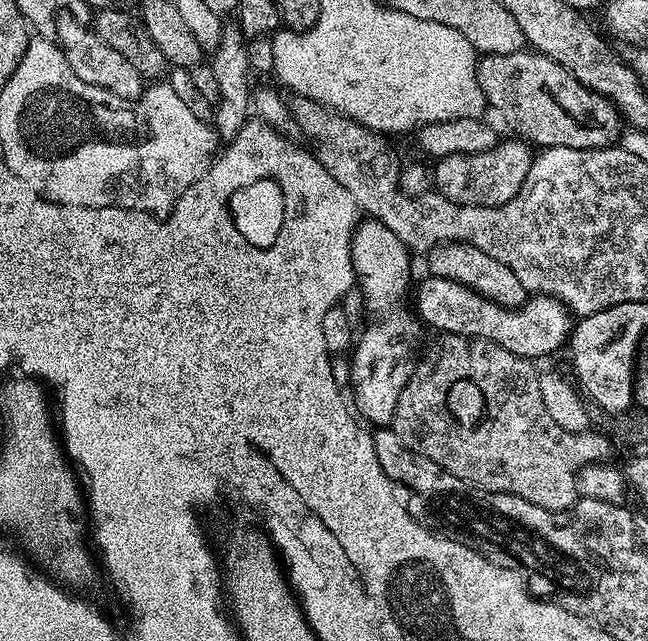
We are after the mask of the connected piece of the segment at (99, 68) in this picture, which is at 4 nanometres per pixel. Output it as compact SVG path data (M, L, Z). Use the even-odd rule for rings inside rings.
M61 11L55 19L55 37L64 51L68 64L78 74L78 78L98 88L113 92L117 99L125 102L135 102L140 99L146 87L144 77L120 52L92 33L83 21L77 20L69 12Z

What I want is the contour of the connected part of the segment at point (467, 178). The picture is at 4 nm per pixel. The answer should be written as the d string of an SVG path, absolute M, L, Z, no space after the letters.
M501 139L492 149L468 155L454 153L441 156L435 161L434 188L440 195L450 198L455 204L478 206L479 208L501 208L510 198L518 194L530 174L534 152L523 139Z

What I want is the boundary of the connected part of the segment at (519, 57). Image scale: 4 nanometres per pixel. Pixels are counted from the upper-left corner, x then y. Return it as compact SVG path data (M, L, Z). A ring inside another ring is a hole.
M521 50L519 52L511 52L510 54L492 54L487 53L481 55L476 62L476 77L478 84L482 86L482 94L484 95L487 107L489 109L497 108L500 116L513 128L517 137L523 138L529 145L537 146L541 149L557 148L558 146L570 146L571 148L607 148L615 145L622 135L622 117L620 109L616 107L612 101L607 100L602 94L587 88L582 82L578 82L578 78L574 78L574 74L570 74L558 62L551 60L549 56L545 56L542 52L535 50Z

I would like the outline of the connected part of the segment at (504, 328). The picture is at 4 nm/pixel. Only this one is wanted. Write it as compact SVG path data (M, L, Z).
M429 275L425 279L420 285L415 285L414 311L427 327L429 324L430 327L437 328L437 333L489 340L510 350L510 354L518 354L533 362L539 361L539 356L548 356L551 352L558 351L563 344L565 347L569 343L574 327L573 313L553 296L532 294L520 307L508 308L450 278Z

